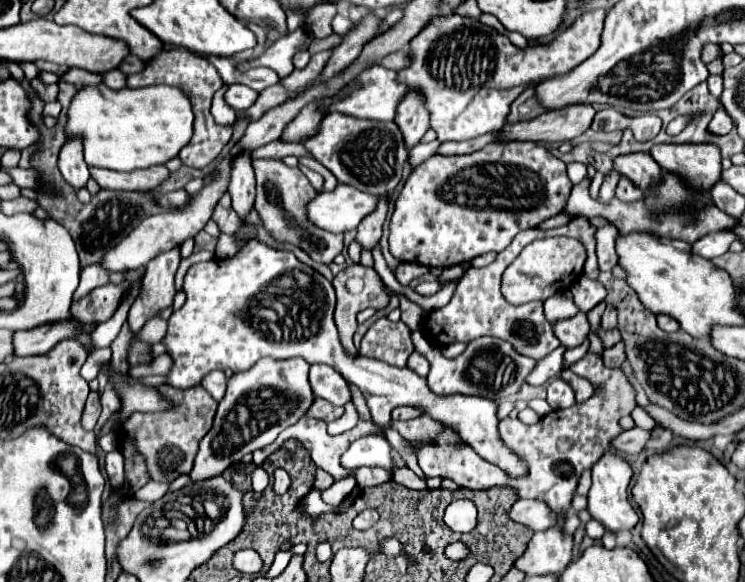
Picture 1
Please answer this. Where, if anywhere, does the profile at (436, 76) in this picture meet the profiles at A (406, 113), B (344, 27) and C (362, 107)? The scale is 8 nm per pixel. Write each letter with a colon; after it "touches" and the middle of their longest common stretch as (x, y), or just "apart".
A: touches (424, 103)
B: apart
C: touches (401, 81)

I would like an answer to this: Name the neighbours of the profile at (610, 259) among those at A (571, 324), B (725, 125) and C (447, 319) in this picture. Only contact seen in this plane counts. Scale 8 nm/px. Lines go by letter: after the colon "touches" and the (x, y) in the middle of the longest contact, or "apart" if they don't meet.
A: apart
B: apart
C: touches (594, 251)

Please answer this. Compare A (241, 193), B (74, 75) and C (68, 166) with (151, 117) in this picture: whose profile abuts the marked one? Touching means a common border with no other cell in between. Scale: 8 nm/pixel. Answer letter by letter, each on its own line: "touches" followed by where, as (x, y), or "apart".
A: apart
B: touches (90, 85)
C: touches (82, 148)

